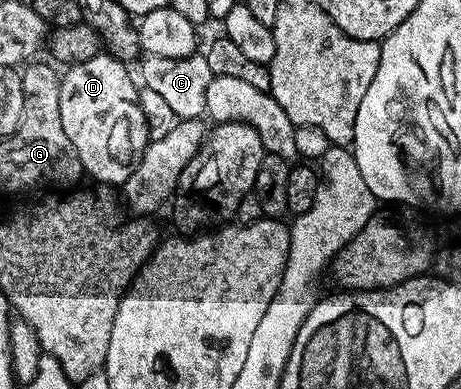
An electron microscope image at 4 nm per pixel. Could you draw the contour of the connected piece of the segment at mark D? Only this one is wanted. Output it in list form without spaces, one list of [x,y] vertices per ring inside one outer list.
[[[100,53],[87,61],[68,66],[59,80],[61,129],[77,153],[84,172],[99,183],[121,185],[131,176],[131,168],[149,142],[149,120],[139,108],[139,87],[131,80],[125,63],[110,53]]]

